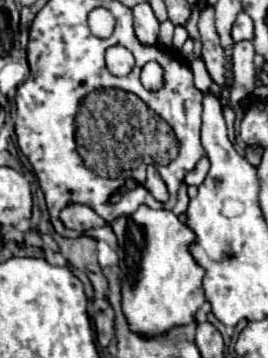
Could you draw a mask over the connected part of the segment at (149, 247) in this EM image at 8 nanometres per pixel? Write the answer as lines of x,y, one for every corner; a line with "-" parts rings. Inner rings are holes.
138,207
136,213
116,219
112,229
118,237
122,295
138,293
136,309
124,309
130,329
140,335
158,335
174,325
192,323
198,307
206,301
202,289
204,269
190,251
190,245
196,243
194,231
172,211
150,207

